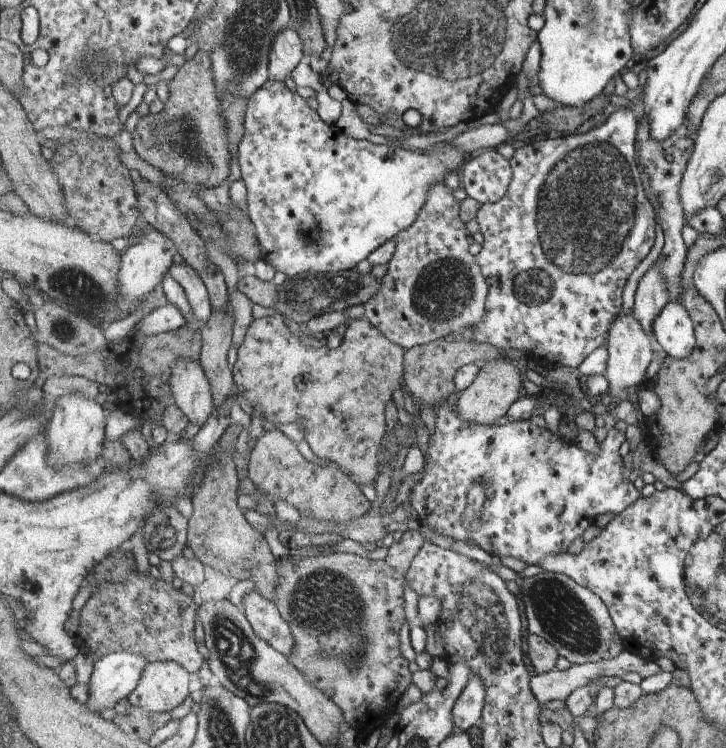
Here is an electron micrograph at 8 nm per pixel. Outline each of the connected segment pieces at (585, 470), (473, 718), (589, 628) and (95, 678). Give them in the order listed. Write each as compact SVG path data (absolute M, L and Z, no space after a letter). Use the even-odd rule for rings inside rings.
M457 397L449 399L447 402L443 402L441 406L436 410L436 429L432 435L430 441L428 442L428 454L427 463L425 464L425 474L422 477L422 481L418 482L412 487L410 492L410 504L413 510L417 514L418 521L425 526L428 526L431 530L439 532L442 534L447 534L447 537L451 536L451 524L455 524L457 519L451 517L451 492L457 492L457 488L454 484L453 474L455 472L461 472L461 468L465 466L467 468L467 477L470 480L477 479L483 481L485 488L487 488L487 501L485 502L485 507L482 511L482 517L479 519L479 534L481 536L487 536L489 540L487 542L476 542L477 546L483 551L487 552L489 555L496 555L499 558L510 558L514 557L523 560L527 565L539 565L539 562L545 561L545 558L549 554L564 554L569 550L569 546L577 540L577 538L582 538L585 534L585 530L591 525L595 525L595 520L597 516L601 514L607 514L607 512L613 513L615 515L621 514L625 508L633 505L639 498L641 498L642 492L639 492L635 488L633 482L625 482L625 476L623 476L624 457L619 454L619 448L623 446L623 442L627 440L625 432L621 432L619 428L613 428L608 432L608 435L601 442L599 447L599 452L597 454L590 453L581 448L578 448L574 442L567 443L555 434L551 434L549 430L545 428L541 423L536 420L520 419L511 420L509 416L501 418L500 421L495 422L493 426L481 426L481 424L469 424L469 422L463 422L460 419L460 415L457 414Z
M473 675L457 700L453 712L453 722L457 731L469 732L479 724L485 707L486 689L483 680Z
M544 571L531 578L524 578L519 583L523 609L527 618L530 635L538 635L551 642L561 657L565 657L572 665L600 662L606 659L609 648L613 644L613 636L618 634L609 608L599 595L589 588L580 586L573 578L563 573Z
M118 651L94 662L94 673L89 682L91 700L88 704L96 712L112 708L123 698L129 697L148 669L151 660L134 651Z

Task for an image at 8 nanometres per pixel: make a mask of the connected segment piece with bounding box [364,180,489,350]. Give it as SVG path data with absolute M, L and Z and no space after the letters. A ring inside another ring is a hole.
M443 180L433 184L417 221L396 237L397 250L387 274L381 279L381 288L364 304L366 319L379 328L391 342L405 350L430 344L439 338L460 337L465 328L472 329L485 318L485 304L489 295L488 282L476 256L469 252L473 238L465 222L461 220L461 202L455 200L455 196L451 194L453 191Z

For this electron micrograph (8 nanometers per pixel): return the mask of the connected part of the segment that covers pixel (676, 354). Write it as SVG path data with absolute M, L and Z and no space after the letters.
M669 302L653 325L657 341L671 358L689 358L696 350L696 327L680 302Z

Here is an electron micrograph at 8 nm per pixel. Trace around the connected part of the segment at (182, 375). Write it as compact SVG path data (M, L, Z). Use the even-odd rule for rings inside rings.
M179 358L173 366L173 395L175 404L200 427L207 424L214 411L212 387L200 362Z

